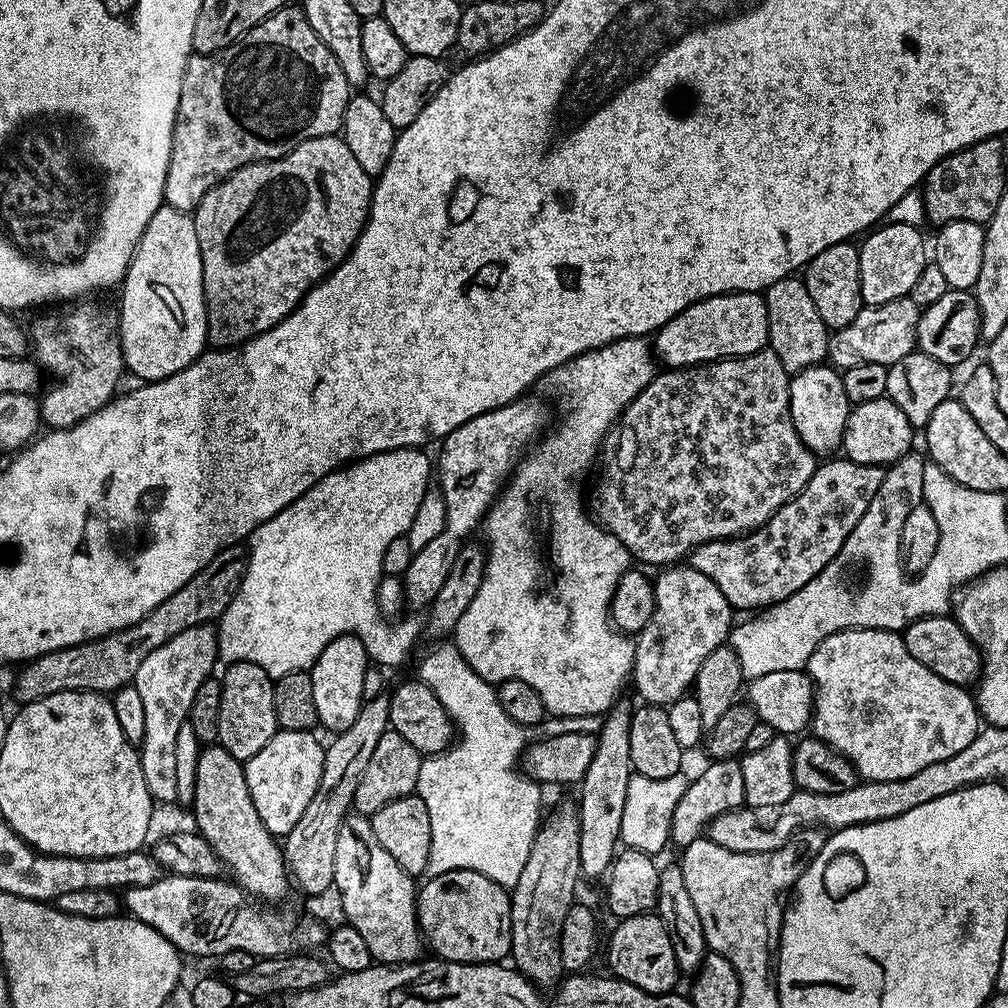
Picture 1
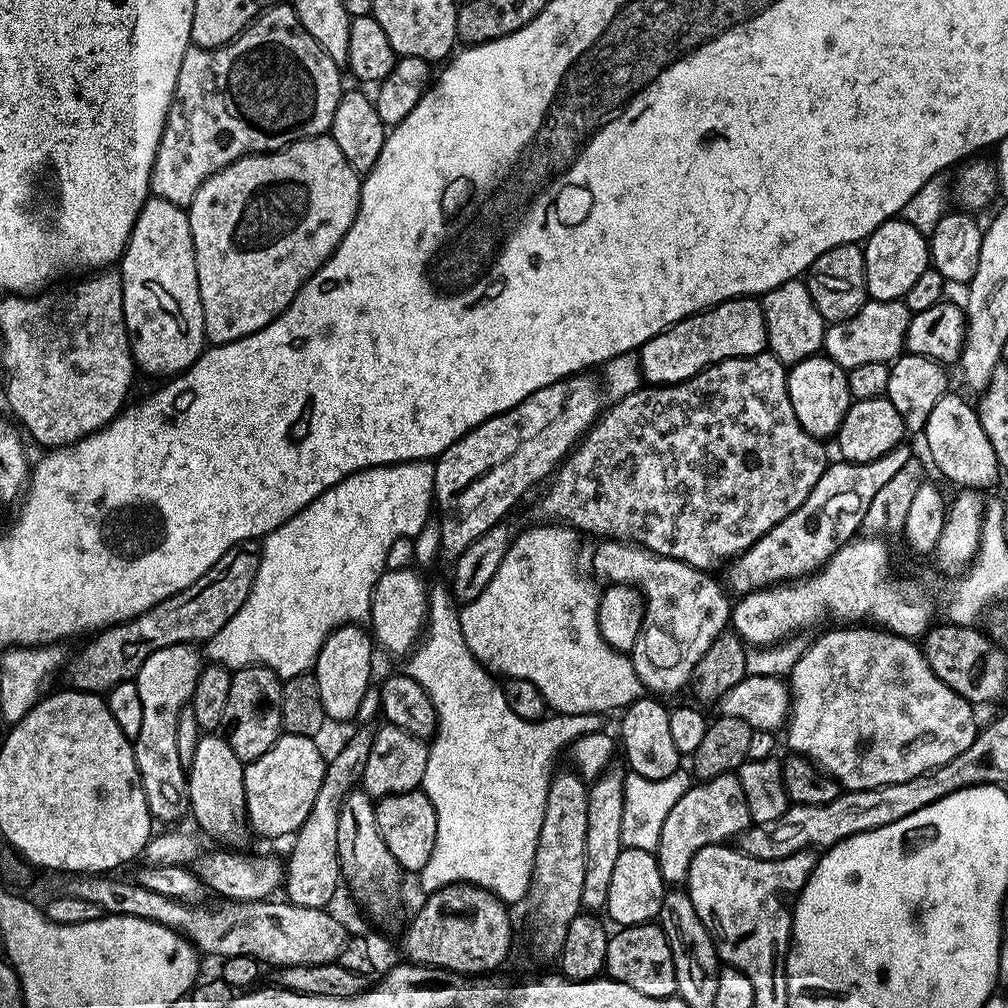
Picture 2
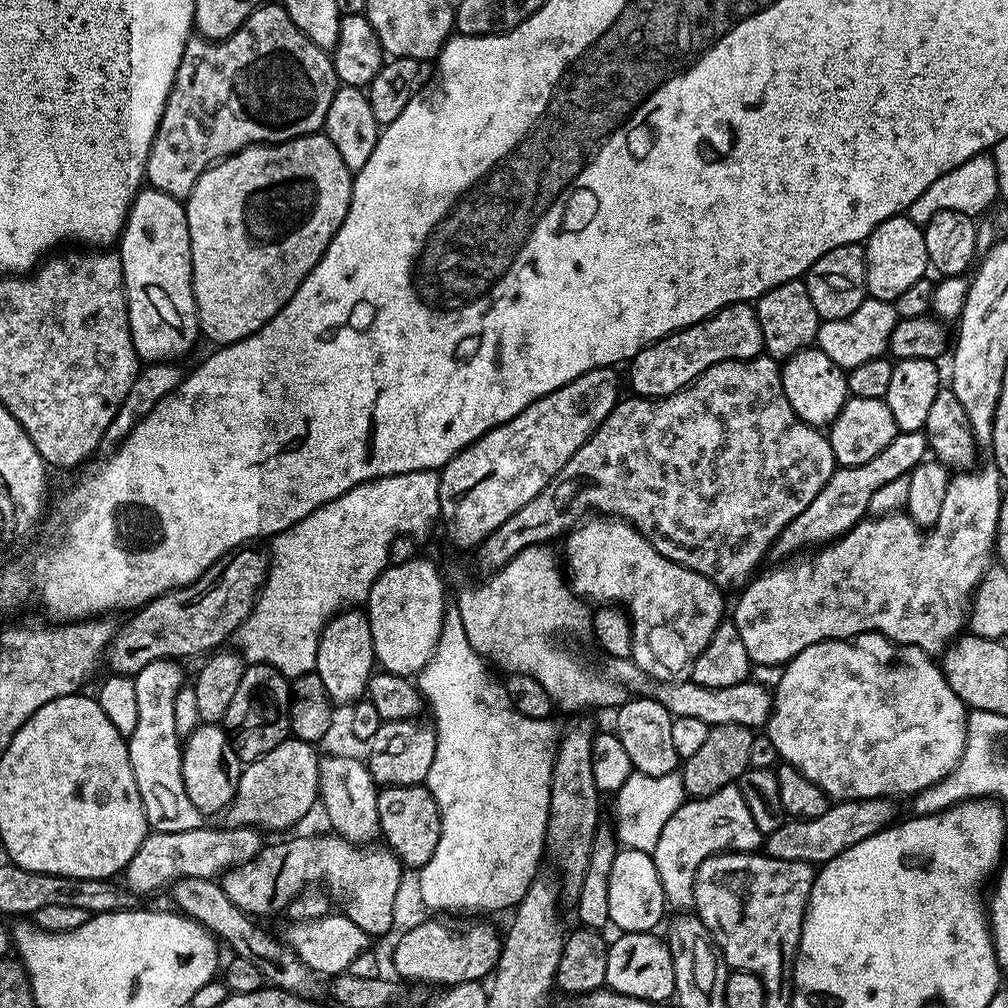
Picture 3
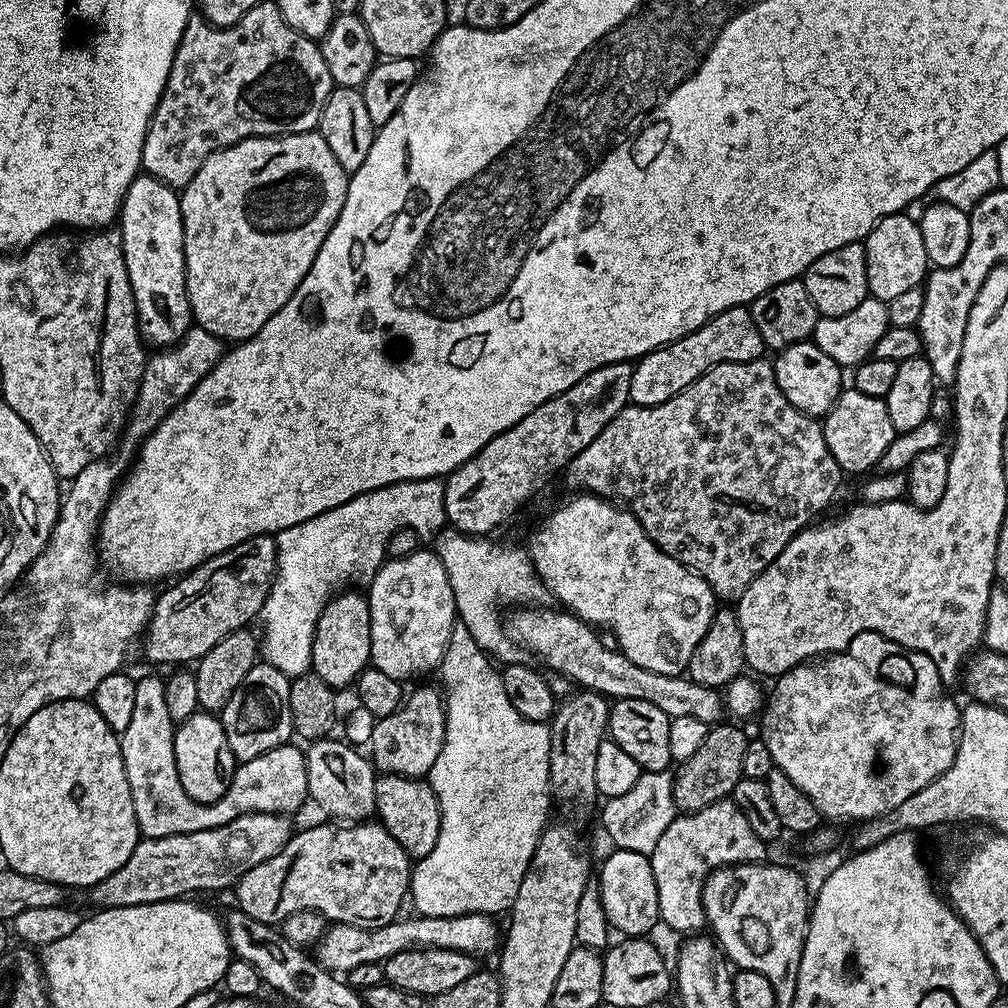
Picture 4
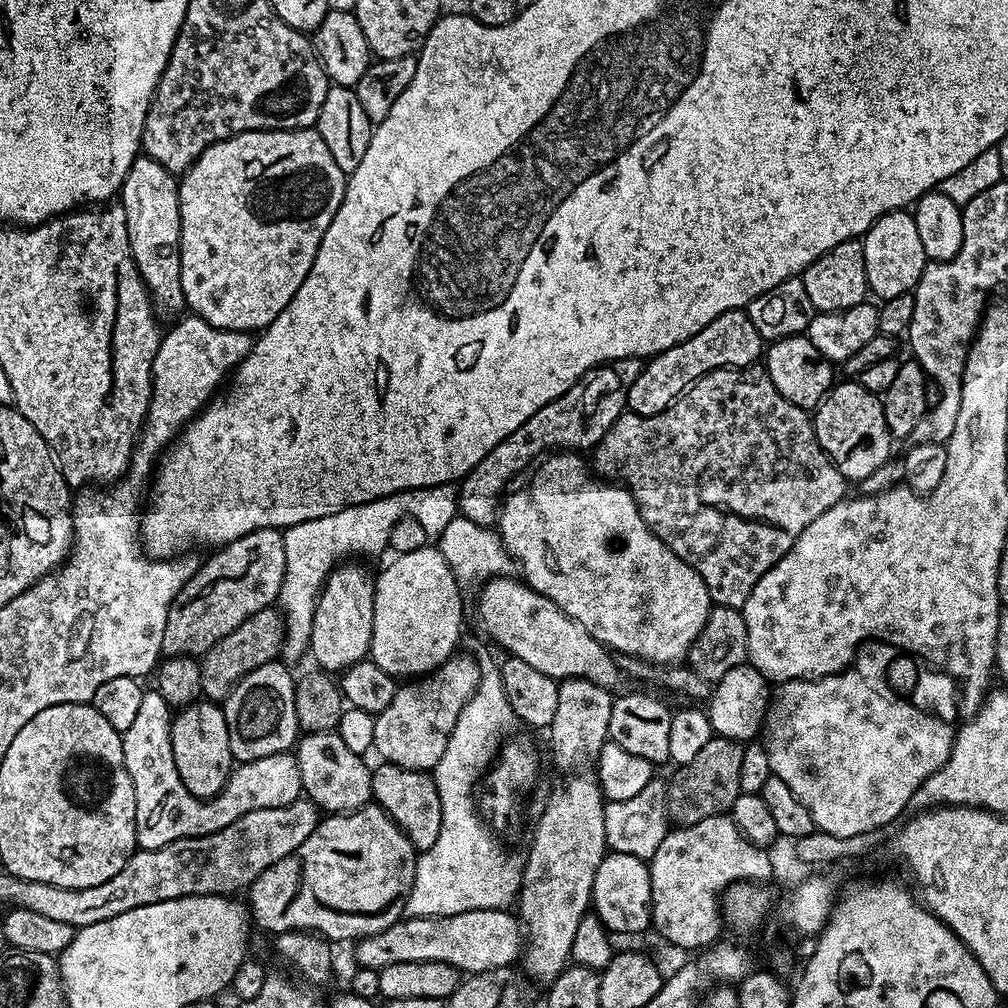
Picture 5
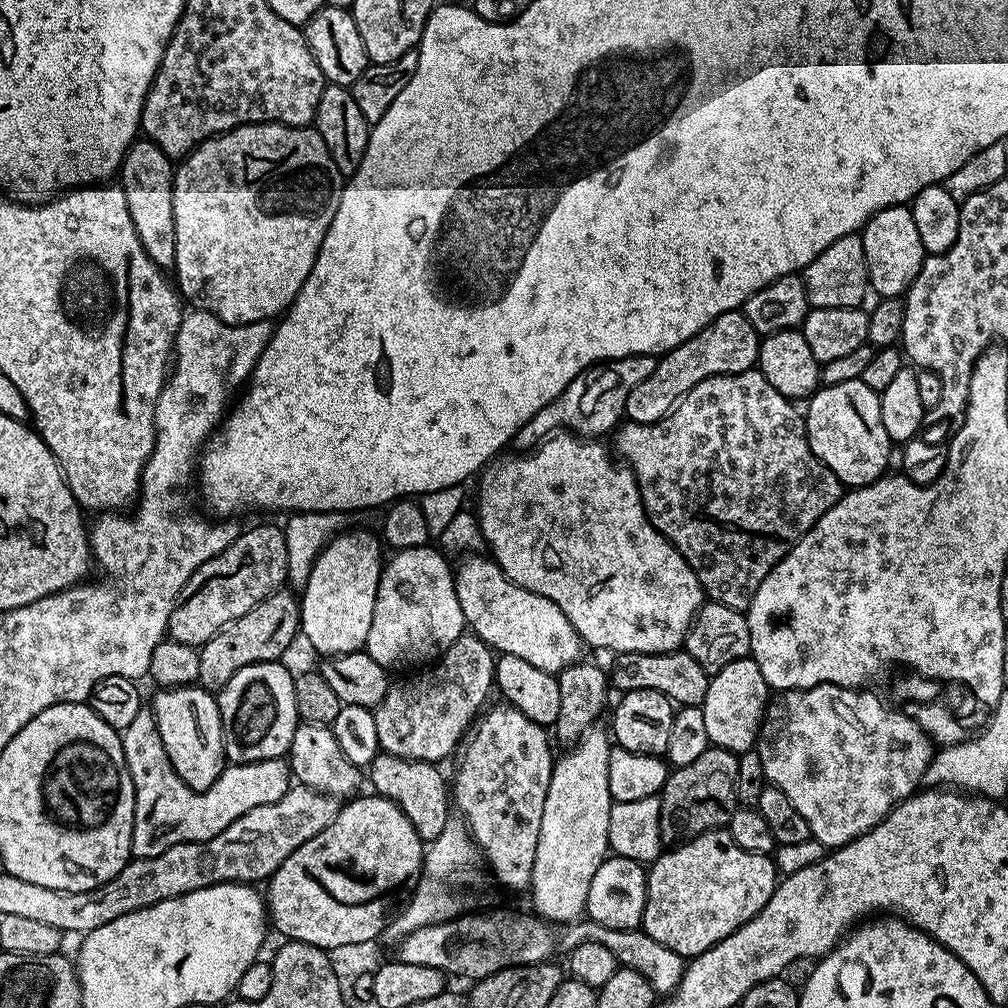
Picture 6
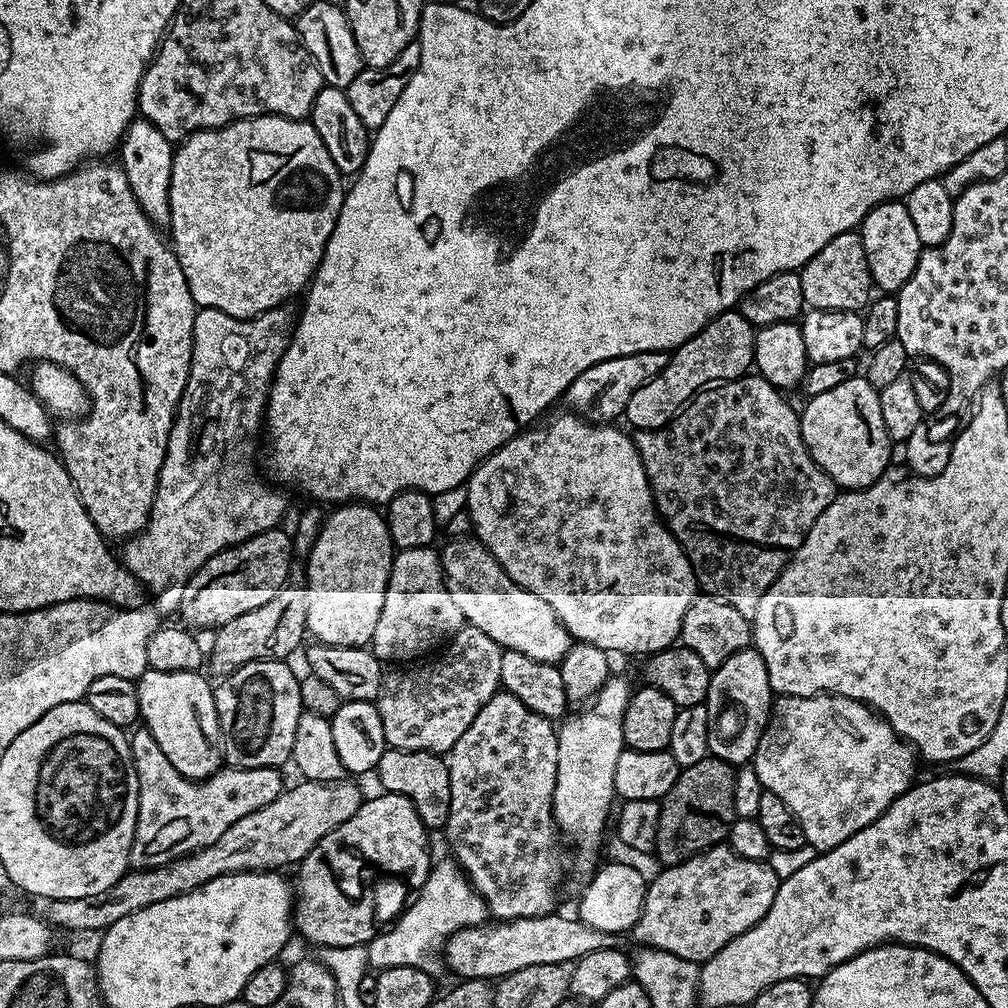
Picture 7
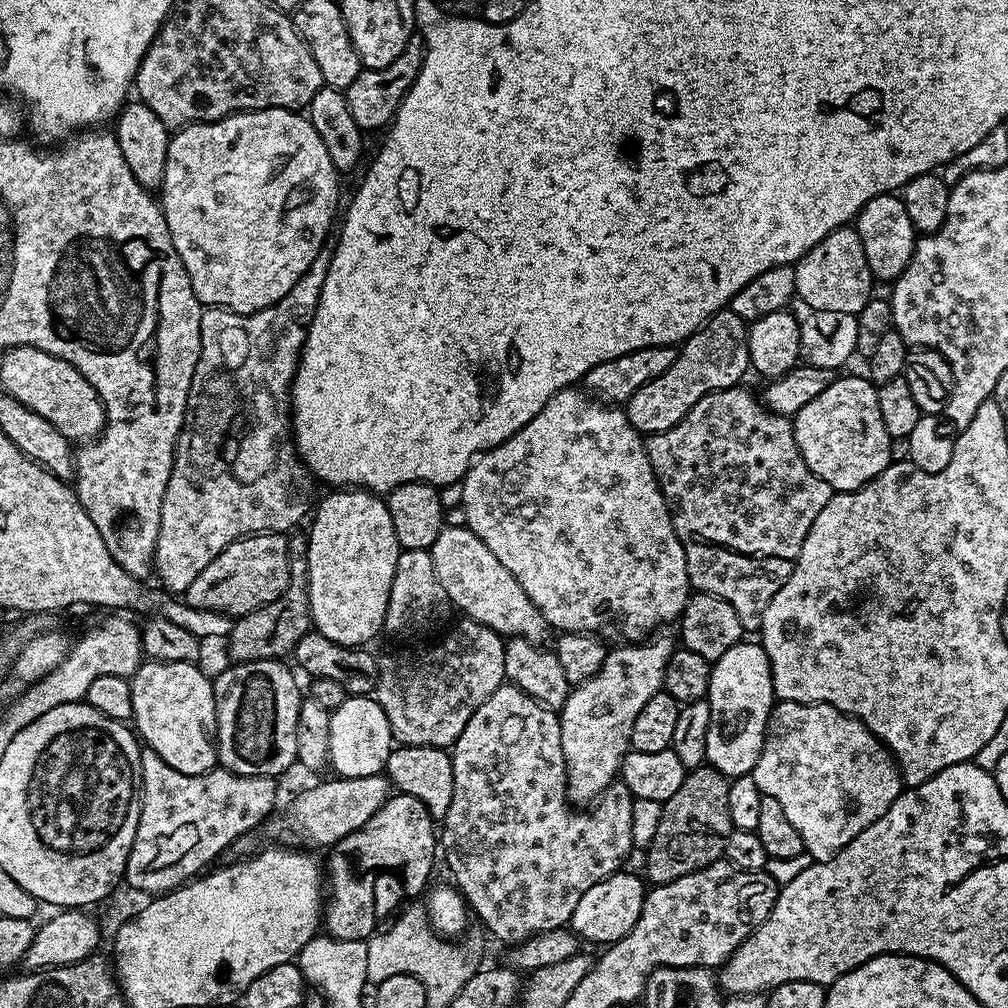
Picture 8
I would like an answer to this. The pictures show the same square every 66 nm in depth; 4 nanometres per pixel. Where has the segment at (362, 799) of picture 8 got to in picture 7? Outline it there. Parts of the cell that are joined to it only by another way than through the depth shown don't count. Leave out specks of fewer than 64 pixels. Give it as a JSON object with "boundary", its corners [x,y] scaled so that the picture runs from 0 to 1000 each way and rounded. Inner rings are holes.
{"boundary":[[[302,774],[297,777],[291,782],[290,779],[283,781],[278,791],[272,796],[268,796],[268,800],[260,800],[260,804],[252,804],[252,808],[244,808],[244,812],[236,812],[236,815],[232,815],[232,819],[228,819],[228,823],[224,823],[224,827],[220,827],[220,831],[216,831],[216,835],[212,835],[208,839],[189,845],[187,849],[179,849],[176,853],[171,853],[159,861],[128,863],[124,865],[121,872],[113,875],[113,879],[109,879],[109,883],[105,883],[101,887],[93,887],[89,891],[47,894],[46,912],[49,918],[55,919],[57,922],[59,922],[58,920],[68,921],[71,925],[96,924],[95,926],[98,926],[100,923],[108,921],[113,915],[117,915],[117,911],[125,911],[125,907],[129,907],[133,903],[141,903],[153,895],[165,895],[165,891],[191,885],[193,881],[198,881],[212,871],[220,871],[237,865],[282,863],[285,857],[297,858],[303,847],[316,833],[323,831],[323,827],[327,827],[327,823],[331,823],[335,819],[339,819],[339,815],[351,812],[351,808],[359,797],[357,782],[353,778],[345,778],[346,776],[316,778],[313,774]]]}

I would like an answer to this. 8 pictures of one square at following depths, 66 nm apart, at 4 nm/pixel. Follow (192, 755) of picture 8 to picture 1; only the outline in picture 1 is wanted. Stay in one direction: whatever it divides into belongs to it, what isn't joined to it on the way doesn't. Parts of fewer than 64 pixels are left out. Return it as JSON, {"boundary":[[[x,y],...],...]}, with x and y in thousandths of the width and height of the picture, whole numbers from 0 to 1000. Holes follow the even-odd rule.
{"boundary":[[[206,740],[199,745],[198,751],[196,752],[196,772],[194,773],[194,787],[190,793],[189,801],[194,802],[194,817],[193,820],[196,822],[199,829],[204,831],[204,835],[214,846],[218,852],[219,858],[224,859],[230,864],[233,876],[237,880],[241,881],[246,886],[247,890],[253,891],[255,894],[263,895],[262,893],[278,893],[286,885],[286,877],[288,881],[288,866],[286,864],[286,858],[282,851],[279,838],[276,836],[275,830],[270,828],[268,823],[264,823],[264,819],[260,819],[260,812],[256,812],[256,804],[252,804],[252,796],[248,792],[248,784],[244,780],[244,768],[242,767],[242,760],[239,755],[233,754],[230,749],[223,742],[217,740]]]}

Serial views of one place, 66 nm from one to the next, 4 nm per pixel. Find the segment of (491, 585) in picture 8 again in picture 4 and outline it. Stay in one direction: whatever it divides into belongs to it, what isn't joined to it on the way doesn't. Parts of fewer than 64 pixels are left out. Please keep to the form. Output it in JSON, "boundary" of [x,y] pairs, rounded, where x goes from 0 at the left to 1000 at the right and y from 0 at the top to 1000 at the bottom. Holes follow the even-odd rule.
{"boundary":[[[537,601],[513,602],[511,606],[509,606],[512,608],[506,613],[503,612],[502,626],[504,630],[516,640],[521,648],[529,647],[529,649],[537,655],[535,658],[539,660],[541,664],[549,663],[552,669],[560,672],[568,680],[585,687],[593,687],[596,690],[606,692],[608,695],[633,692],[633,696],[646,696],[648,700],[653,700],[653,704],[657,704],[657,708],[661,708],[664,714],[668,714],[669,712],[692,712],[692,716],[706,720],[715,713],[716,690],[711,684],[690,679],[678,670],[666,671],[665,669],[649,669],[649,665],[637,665],[637,661],[629,661],[629,657],[625,657],[625,653],[621,653],[618,647],[607,641],[602,643],[602,641],[591,632],[592,624],[588,622],[586,618],[583,620],[582,617],[579,616],[582,614],[576,613],[574,610],[568,609],[563,605],[551,607],[548,603],[536,602]]]}

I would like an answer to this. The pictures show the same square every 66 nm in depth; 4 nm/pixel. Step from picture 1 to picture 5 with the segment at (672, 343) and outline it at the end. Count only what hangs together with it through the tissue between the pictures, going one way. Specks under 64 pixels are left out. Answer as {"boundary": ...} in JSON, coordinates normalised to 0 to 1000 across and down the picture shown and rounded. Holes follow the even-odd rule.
{"boundary":[[[741,309],[717,310],[704,319],[704,323],[692,327],[688,335],[681,335],[681,339],[673,339],[673,343],[657,347],[636,364],[633,375],[629,375],[629,383],[625,383],[622,408],[634,413],[653,411],[664,405],[688,379],[695,377],[702,369],[749,362],[759,345],[760,338],[754,334],[752,327],[748,327],[748,319],[744,319]]]}

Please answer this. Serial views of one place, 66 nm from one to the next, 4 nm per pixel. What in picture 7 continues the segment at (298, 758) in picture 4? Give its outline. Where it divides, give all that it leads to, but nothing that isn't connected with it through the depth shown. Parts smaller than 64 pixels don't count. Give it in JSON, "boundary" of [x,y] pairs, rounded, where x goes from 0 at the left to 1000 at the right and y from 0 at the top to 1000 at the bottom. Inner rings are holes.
{"boundary":[[[136,721],[130,727],[129,737],[133,764],[137,768],[137,812],[127,851],[135,863],[159,861],[179,849],[187,849],[216,835],[236,812],[244,812],[244,808],[268,800],[284,781],[278,762],[222,760],[205,774],[186,774],[169,760],[147,722]]]}

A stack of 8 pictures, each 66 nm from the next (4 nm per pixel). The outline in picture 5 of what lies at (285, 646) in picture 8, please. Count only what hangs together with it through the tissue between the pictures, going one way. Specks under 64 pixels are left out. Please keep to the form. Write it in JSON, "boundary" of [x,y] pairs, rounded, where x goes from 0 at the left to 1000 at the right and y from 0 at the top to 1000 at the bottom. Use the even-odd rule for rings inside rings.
{"boundary":[[[268,602],[256,605],[256,609],[244,613],[240,621],[228,625],[224,633],[212,637],[212,641],[208,641],[208,645],[198,655],[198,686],[201,693],[211,696],[225,694],[230,682],[244,669],[248,669],[248,665],[256,665],[256,661],[261,659],[269,659],[279,650],[282,633],[282,612],[273,602]]]}

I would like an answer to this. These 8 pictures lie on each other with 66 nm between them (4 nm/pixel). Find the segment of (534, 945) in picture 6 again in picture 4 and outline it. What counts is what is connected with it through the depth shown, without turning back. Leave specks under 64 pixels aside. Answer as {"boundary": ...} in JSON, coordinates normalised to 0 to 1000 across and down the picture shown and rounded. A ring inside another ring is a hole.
{"boundary":[[[479,905],[461,909],[410,908],[410,913],[395,911],[390,917],[374,921],[356,921],[346,917],[329,917],[313,938],[312,948],[318,959],[330,966],[344,966],[351,958],[362,954],[376,956],[391,946],[412,944],[423,940],[441,940],[447,944],[460,944],[463,948],[479,950],[493,943],[498,937],[498,921],[491,917],[487,908]]]}

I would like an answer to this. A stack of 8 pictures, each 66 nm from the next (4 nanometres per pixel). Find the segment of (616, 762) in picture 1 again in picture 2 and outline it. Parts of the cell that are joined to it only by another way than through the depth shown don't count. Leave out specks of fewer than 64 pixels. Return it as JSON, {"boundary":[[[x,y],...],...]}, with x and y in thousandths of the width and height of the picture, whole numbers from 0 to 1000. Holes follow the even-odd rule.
{"boundary":[[[614,760],[605,762],[584,781],[581,864],[577,881],[577,898],[585,905],[593,905],[602,900],[606,868],[609,867],[609,858],[613,855],[613,847],[618,841],[616,835],[617,804],[620,802],[619,771],[621,766],[618,761],[616,762]]]}

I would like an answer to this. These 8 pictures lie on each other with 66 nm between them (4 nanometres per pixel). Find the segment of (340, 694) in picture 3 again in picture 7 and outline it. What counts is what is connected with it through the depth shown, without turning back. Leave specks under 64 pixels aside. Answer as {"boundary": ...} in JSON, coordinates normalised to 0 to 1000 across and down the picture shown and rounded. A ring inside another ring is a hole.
{"boundary":[[[342,498],[336,502],[330,503],[326,512],[320,513],[317,521],[317,528],[313,532],[313,537],[310,540],[309,548],[305,549],[306,556],[306,576],[304,582],[306,592],[304,593],[304,617],[306,618],[305,630],[311,636],[318,639],[326,639],[327,641],[351,641],[352,643],[360,643],[368,640],[369,630],[371,629],[371,621],[374,620],[375,613],[378,612],[379,601],[383,592],[384,577],[388,569],[388,562],[391,553],[391,541],[387,534],[387,526],[385,525],[385,517],[380,511],[377,512],[372,503],[360,498]]]}

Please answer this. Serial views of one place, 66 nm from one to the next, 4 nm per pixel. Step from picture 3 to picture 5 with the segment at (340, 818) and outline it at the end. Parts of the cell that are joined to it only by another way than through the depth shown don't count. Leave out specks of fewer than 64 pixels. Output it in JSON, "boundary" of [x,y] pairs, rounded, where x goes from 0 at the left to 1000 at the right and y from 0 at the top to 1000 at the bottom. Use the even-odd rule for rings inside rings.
{"boundary":[[[336,725],[308,726],[299,729],[293,739],[292,749],[296,756],[296,768],[301,789],[309,794],[314,803],[325,808],[340,808],[352,806],[369,794],[369,762],[361,759],[362,751],[358,747],[347,744],[347,740],[343,740],[343,736],[339,736]]]}

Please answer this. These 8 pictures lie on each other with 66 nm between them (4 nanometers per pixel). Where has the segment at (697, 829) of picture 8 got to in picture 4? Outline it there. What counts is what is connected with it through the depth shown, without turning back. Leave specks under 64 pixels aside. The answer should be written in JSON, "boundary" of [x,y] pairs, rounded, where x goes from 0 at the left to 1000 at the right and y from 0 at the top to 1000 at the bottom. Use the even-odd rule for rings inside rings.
{"boundary":[[[718,717],[703,721],[700,733],[696,735],[696,740],[692,740],[692,745],[687,751],[674,755],[670,763],[667,772],[669,796],[676,807],[691,806],[708,796],[723,793],[728,780],[737,771],[736,748],[740,748],[743,727],[732,722],[731,717]]]}

